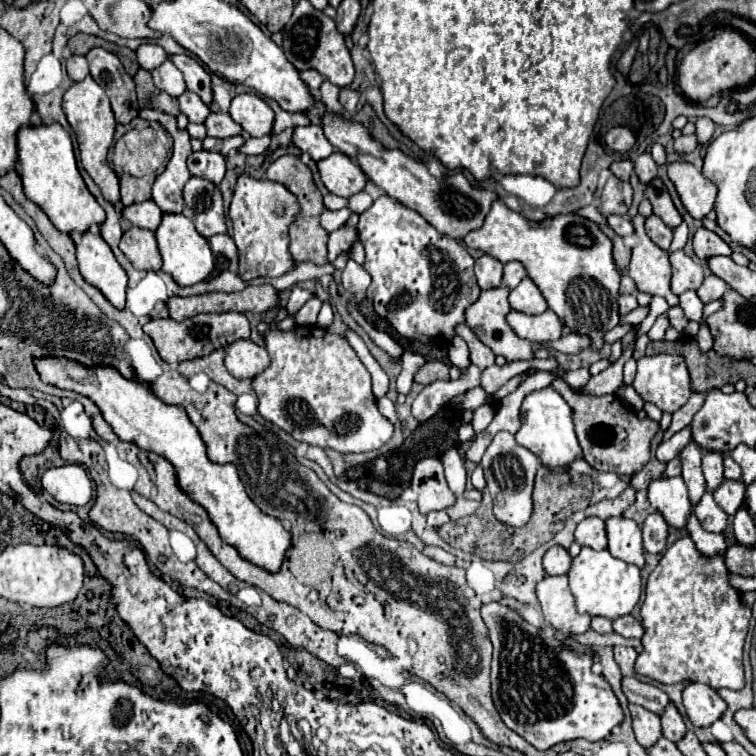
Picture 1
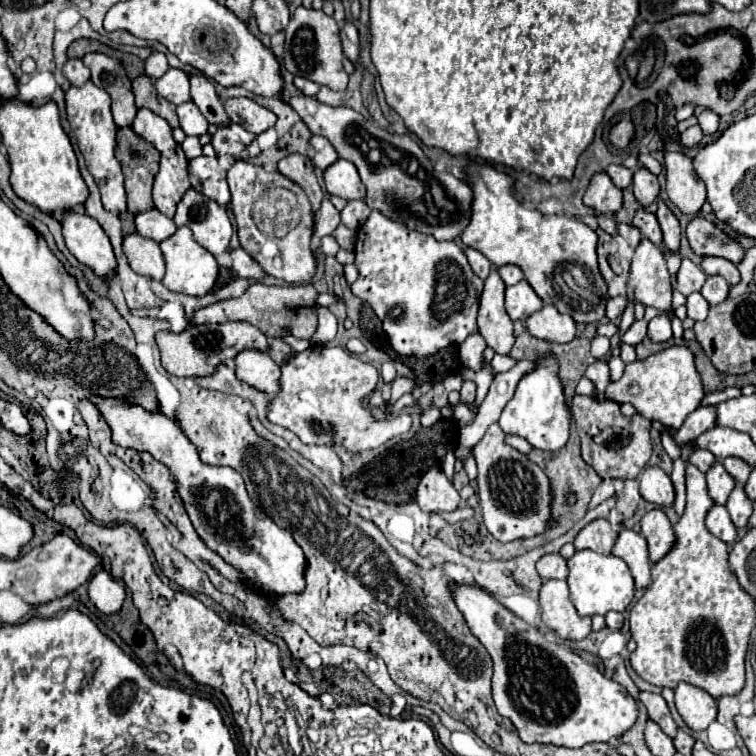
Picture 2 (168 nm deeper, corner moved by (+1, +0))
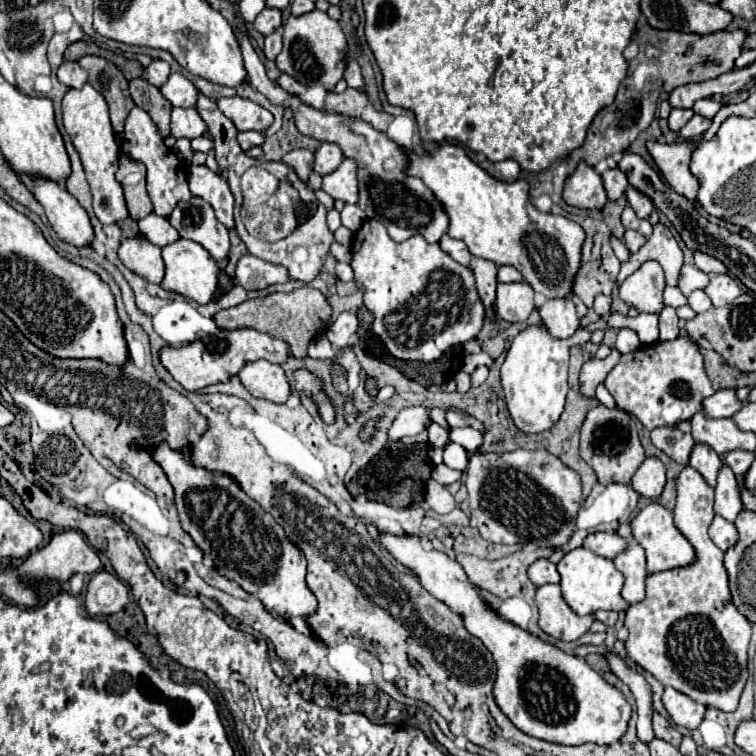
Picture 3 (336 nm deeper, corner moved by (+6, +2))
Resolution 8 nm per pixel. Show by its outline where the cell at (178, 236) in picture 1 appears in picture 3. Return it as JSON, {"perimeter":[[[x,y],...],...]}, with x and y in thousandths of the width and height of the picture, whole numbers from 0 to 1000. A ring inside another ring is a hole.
{"perimeter":[[[238,315],[214,328],[214,341],[217,341],[217,352],[220,352],[220,365],[212,378],[217,384],[228,384],[233,389],[254,394],[262,402],[275,402],[280,397],[286,378],[288,378],[288,349],[265,323]]]}

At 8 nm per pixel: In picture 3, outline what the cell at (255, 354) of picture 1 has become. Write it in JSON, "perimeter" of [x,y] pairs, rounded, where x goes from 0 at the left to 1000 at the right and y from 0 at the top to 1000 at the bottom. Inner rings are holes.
{"perimeter":[[[354,476],[328,479],[315,492],[315,500],[336,526],[352,526],[373,534],[384,524],[384,508],[376,497],[376,489]]]}

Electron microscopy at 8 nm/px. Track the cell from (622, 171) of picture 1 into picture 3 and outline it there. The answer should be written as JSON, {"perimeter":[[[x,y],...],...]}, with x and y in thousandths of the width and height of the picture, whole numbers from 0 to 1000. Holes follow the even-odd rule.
{"perimeter":[[[820,222],[802,225],[796,230],[796,238],[799,238],[799,249],[802,249],[802,257],[804,257],[807,265],[817,265],[831,246],[831,235]]]}

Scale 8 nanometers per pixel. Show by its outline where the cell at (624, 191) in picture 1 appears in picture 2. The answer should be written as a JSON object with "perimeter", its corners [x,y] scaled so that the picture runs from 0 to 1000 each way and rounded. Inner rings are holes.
{"perimeter":[[[792,228],[782,235],[771,257],[771,270],[795,283],[813,283],[824,272],[824,257],[800,228]]]}

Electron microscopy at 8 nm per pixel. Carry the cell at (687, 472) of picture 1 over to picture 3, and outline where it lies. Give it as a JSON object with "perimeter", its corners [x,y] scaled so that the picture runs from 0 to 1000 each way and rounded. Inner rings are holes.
{"perimeter":[[[907,616],[899,624],[894,643],[897,643],[897,659],[892,672],[892,693],[918,722],[921,738],[910,749],[876,754],[854,762],[854,791],[849,796],[833,799],[833,804],[828,807],[825,828],[833,836],[828,847],[828,865],[857,892],[862,892],[876,907],[889,907],[931,934],[944,934],[958,942],[968,942],[971,937],[976,937],[976,923],[989,897],[987,868],[989,868],[995,825],[989,823],[987,815],[976,810],[976,804],[968,796],[966,778],[963,778],[963,759],[955,746],[958,730],[937,712],[937,696],[939,688],[944,685],[944,675],[942,675],[944,646],[939,646],[915,616]]]}

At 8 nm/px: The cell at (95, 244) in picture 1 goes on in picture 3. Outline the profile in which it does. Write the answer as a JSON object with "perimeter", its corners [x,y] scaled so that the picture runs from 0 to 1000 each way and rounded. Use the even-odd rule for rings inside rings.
{"perimeter":[[[48,235],[40,241],[40,246],[79,317],[101,328],[122,325],[124,302],[119,296],[116,280],[103,270],[103,265],[98,265],[98,259],[93,259],[85,243]]]}

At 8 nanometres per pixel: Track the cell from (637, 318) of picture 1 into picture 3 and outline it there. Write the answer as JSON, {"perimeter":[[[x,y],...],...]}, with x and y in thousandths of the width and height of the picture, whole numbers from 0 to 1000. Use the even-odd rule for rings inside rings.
{"perimeter":[[[698,431],[680,447],[661,495],[667,532],[685,569],[693,574],[714,574],[738,558],[751,519],[751,463],[759,455],[775,455],[780,447],[783,439],[778,434],[765,434],[757,447],[735,450],[717,431]]]}

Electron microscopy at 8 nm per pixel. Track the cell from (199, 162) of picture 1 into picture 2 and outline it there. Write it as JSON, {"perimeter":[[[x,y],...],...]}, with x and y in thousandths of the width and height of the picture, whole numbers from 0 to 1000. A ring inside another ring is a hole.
{"perimeter":[[[274,206],[255,209],[250,214],[250,235],[253,235],[253,249],[284,265],[295,275],[303,272],[306,257],[303,257],[300,235],[298,228],[290,222],[287,209],[274,209]]]}

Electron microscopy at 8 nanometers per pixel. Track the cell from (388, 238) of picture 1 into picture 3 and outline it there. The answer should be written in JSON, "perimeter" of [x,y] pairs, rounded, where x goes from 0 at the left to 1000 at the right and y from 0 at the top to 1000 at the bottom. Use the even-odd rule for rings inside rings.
{"perimeter":[[[484,291],[468,310],[463,352],[468,357],[471,378],[481,386],[481,405],[495,418],[492,434],[521,474],[571,479],[582,474],[593,460],[630,447],[638,437],[643,413],[630,386],[627,362],[622,354],[614,354],[598,344],[579,320],[569,323],[553,310],[534,320],[521,320],[513,312],[508,296],[500,296],[500,291]]]}

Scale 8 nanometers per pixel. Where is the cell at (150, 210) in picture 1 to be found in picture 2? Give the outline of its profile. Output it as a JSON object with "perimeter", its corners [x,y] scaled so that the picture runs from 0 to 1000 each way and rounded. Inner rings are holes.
{"perimeter":[[[208,275],[197,278],[197,280],[187,280],[179,286],[179,296],[181,296],[181,307],[197,317],[205,320],[216,320],[221,317],[226,310],[231,310],[234,299],[229,296],[226,288],[216,286]]]}

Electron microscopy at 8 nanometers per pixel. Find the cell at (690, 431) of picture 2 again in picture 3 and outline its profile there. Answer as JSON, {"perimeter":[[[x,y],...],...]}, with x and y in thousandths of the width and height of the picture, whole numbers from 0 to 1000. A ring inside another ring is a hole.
{"perimeter":[[[950,516],[934,529],[929,529],[929,548],[937,553],[960,553],[968,550],[979,540],[979,529],[971,516]]]}

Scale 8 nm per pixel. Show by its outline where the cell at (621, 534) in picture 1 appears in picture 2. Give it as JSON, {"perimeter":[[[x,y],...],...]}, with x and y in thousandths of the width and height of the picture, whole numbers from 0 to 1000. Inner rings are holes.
{"perimeter":[[[824,698],[819,704],[811,733],[832,749],[843,780],[861,775],[861,741],[856,735],[856,717],[848,706]]]}

